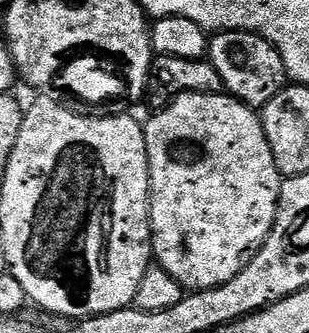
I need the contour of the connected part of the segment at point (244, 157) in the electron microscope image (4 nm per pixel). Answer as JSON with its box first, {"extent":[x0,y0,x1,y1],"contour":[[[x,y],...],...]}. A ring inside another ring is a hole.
{"extent":[144,93,283,292],"contour":[[[186,93],[176,96],[170,103],[173,104],[163,108],[158,115],[151,116],[149,123],[144,124],[145,148],[149,158],[149,220],[153,226],[153,257],[164,271],[175,277],[175,281],[180,283],[186,292],[206,291],[231,281],[231,277],[238,275],[265,244],[265,239],[275,225],[283,177],[279,169],[275,169],[275,157],[271,157],[271,145],[267,145],[267,133],[263,133],[261,116],[254,108],[239,102],[228,93],[220,95]]]}

